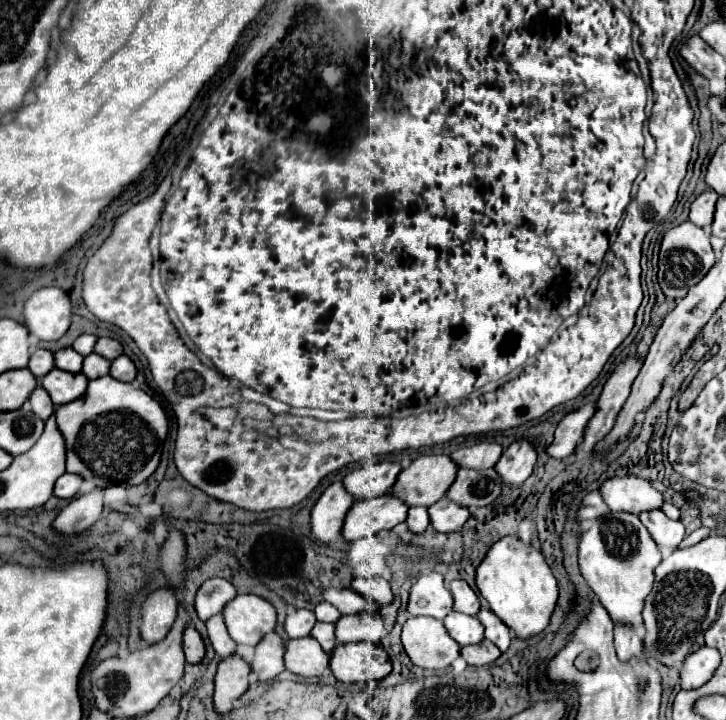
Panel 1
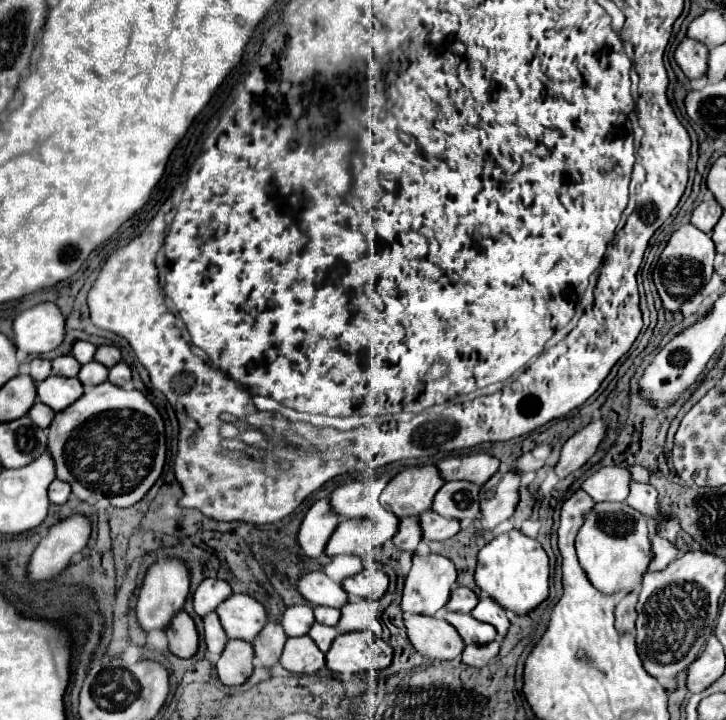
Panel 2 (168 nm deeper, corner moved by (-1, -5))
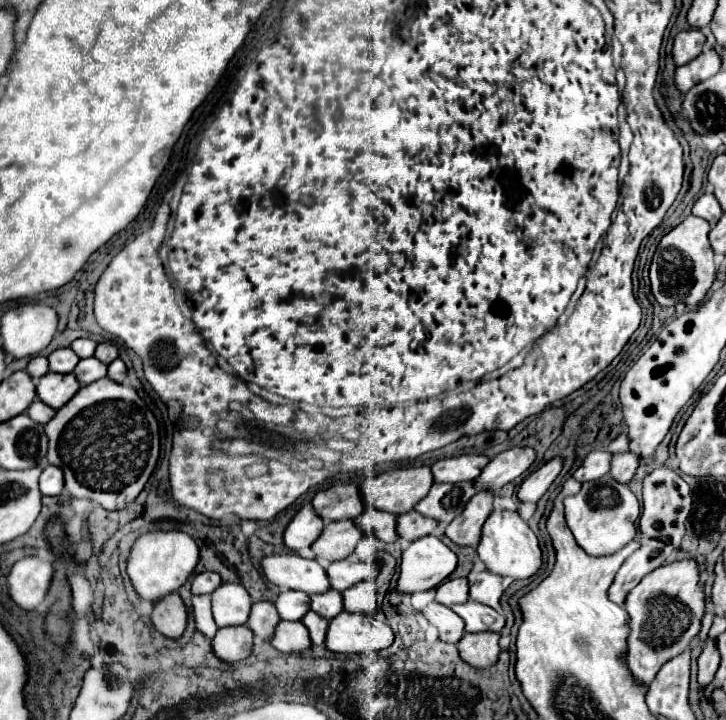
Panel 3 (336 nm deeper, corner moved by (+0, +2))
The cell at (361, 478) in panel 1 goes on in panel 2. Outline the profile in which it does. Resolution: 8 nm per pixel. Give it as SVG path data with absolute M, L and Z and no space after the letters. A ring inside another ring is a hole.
M367 480L367 482L347 482L335 488L329 496L331 510L341 518L363 518L381 510L379 494L385 488L383 480Z

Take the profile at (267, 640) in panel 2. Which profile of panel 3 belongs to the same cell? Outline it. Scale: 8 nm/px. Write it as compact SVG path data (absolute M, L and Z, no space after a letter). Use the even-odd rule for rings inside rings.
M260 601L260 603L252 605L248 627L252 629L254 635L262 637L264 641L270 641L278 623L280 623L280 615L278 615L274 603Z

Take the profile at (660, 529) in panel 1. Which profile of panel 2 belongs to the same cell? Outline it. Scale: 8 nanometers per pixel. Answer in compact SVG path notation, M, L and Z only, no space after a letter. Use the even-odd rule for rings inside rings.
M631 480L631 484L629 484L629 496L627 496L625 502L629 506L637 508L641 514L653 516L657 524L663 520L663 516L657 510L657 490L651 484L641 484L641 482Z

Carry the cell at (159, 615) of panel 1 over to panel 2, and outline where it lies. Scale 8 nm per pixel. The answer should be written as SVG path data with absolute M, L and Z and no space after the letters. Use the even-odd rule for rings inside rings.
M159 558L155 560L143 578L143 586L139 590L137 598L137 620L143 626L143 630L153 630L153 628L165 628L171 622L171 616L175 616L185 598L189 594L189 568L181 558Z

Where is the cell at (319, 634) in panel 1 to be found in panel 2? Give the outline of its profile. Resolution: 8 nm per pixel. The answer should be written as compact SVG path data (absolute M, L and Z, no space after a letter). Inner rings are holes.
M313 624L313 628L309 630L309 636L313 638L313 642L319 646L321 652L327 652L331 648L331 642L337 636L337 630L331 626L323 626L323 624Z

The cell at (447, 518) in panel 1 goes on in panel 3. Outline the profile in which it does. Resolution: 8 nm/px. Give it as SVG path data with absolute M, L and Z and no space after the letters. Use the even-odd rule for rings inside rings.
M418 511L404 513L404 515L398 517L398 533L400 533L400 537L406 539L406 541L416 541L416 539L420 539L420 537L432 535L436 527L438 527L438 521L436 521L436 519L424 517L424 515L418 513Z

